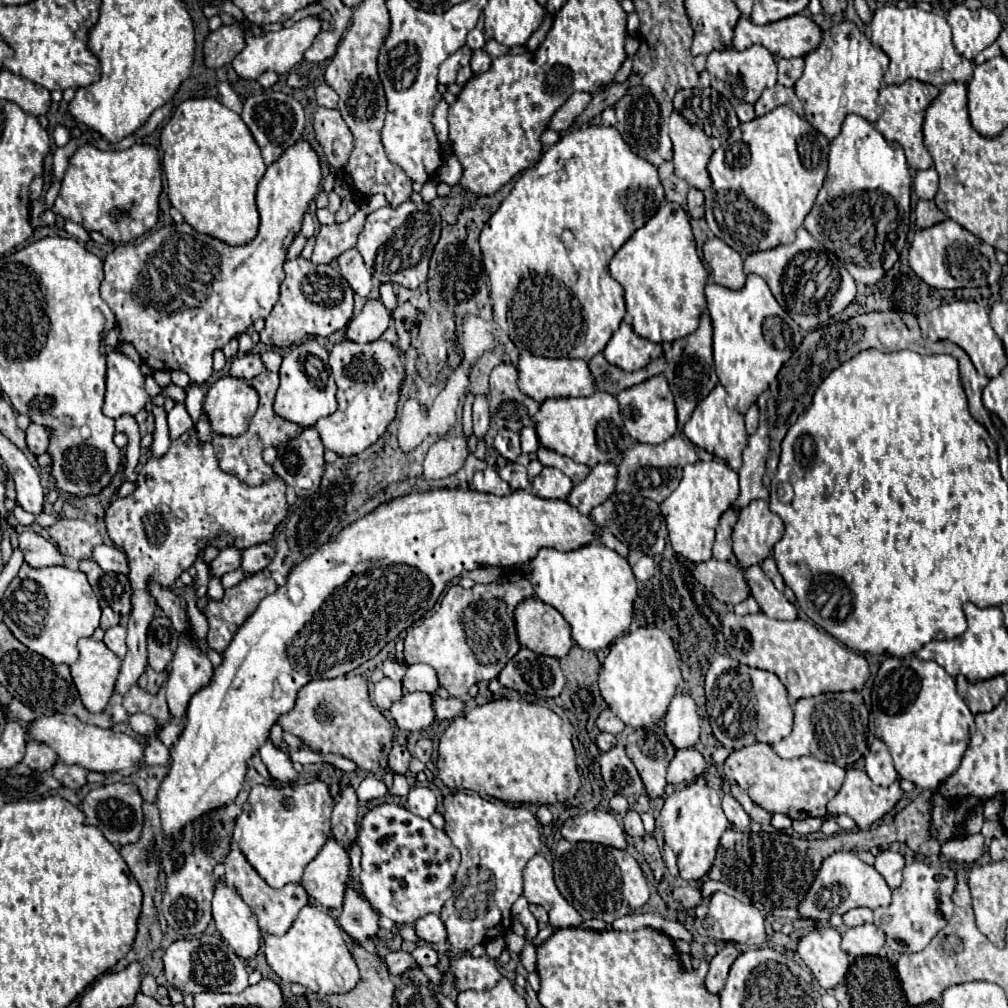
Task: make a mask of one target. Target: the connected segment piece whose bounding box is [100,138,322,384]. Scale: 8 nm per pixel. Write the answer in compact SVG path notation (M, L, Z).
M302 138L298 140L296 144L292 144L290 148L284 150L284 154L274 160L268 168L266 168L266 174L264 178L260 180L258 184L258 192L256 192L256 204L258 204L258 212L260 212L260 230L258 230L258 236L244 244L244 246L222 246L220 240L212 238L212 236L204 236L204 234L198 234L190 224L182 222L182 224L170 224L170 226L164 226L156 232L152 232L144 242L140 244L120 244L118 248L114 248L106 260L104 260L104 282L102 282L102 298L106 300L106 304L112 308L112 312L116 314L116 326L120 328L120 340L126 340L126 342L132 342L134 348L138 350L140 358L152 368L152 370L182 370L190 376L190 380L194 382L206 382L210 376L212 376L212 354L216 348L224 348L232 338L240 336L242 332L246 332L258 318L266 318L270 314L270 310L274 308L274 304L278 302L278 296L280 296L280 282L284 278L284 272L282 272L282 264L286 260L286 252L288 252L288 246L292 244L294 236L300 232L302 228L302 218L310 206L310 202L314 200L314 196L318 194L320 190L320 180L322 180L322 168L320 168L320 158L318 154L314 152L314 148Z

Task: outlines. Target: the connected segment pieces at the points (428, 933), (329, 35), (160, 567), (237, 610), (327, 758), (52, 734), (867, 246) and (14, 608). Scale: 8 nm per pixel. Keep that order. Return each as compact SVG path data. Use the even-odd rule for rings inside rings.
M428 914L428 916L420 918L416 922L416 932L418 932L420 940L424 940L428 944L446 942L446 926L440 920L440 916L436 916L436 914Z
M330 30L330 32L320 32L314 40L314 44L306 50L304 58L311 63L321 63L326 58L332 58L336 52L336 44L338 44L338 36Z
M188 430L184 436L174 440L170 450L162 458L150 458L144 464L144 468L140 470L140 474L144 474L146 480L138 482L138 488L130 496L114 500L106 510L108 536L128 556L128 562L130 562L128 578L130 578L130 586L132 586L132 612L130 612L130 620L128 620L128 638L126 638L128 654L122 660L120 676L116 682L118 694L126 694L128 688L132 684L136 684L136 680L140 678L140 674L146 668L146 632L148 632L148 626L150 626L154 612L158 608L152 594L148 594L148 584L156 582L162 588L170 588L178 580L178 576L194 564L198 550L206 548L208 540L216 538L220 532L230 534L234 538L232 544L240 546L240 550L250 548L260 542L268 542L272 538L276 526L288 514L288 502L284 496L287 486L279 476L260 486L246 486L236 476L230 476L220 470L212 444L208 442L208 444L200 446L196 430Z
M264 568L248 578L244 578L240 584L236 584L234 588L228 588L224 590L224 596L222 600L212 600L212 598L206 598L206 608L204 608L204 616L208 620L208 644L212 650L216 650L218 654L222 654L228 644L232 642L232 636L238 632L238 628L246 622L246 618L256 610L256 606L260 604L262 598L270 596L276 592L276 582L272 580L270 576L270 570Z
M322 754L322 762L328 762L328 764L336 766L342 772L354 772L358 768L352 760L348 760L344 756L338 756L338 754Z
M68 714L40 716L32 720L28 726L28 740L36 740L50 746L64 764L76 764L94 772L118 772L128 776L136 772L142 764L142 744L138 740L114 730L88 726L76 716Z
M848 114L842 132L830 142L828 176L814 208L804 220L804 228L826 250L838 256L856 284L876 284L896 264L906 244L911 190L912 177L902 146L898 142L886 142L886 138L862 116ZM892 226L900 226L900 232L894 232ZM886 260L888 270L884 268Z
M24 562L4 592L4 624L14 634L14 638L32 652L48 658L54 664L70 666L78 658L76 642L82 636L92 636L100 624L100 606L84 572L72 572L66 566L36 570Z

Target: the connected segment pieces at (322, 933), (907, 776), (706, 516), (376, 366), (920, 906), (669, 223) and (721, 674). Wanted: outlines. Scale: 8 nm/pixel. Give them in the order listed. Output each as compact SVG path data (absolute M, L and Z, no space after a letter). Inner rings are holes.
M304 906L284 936L266 936L266 960L270 968L286 982L302 984L316 994L340 994L356 988L360 976L356 962L344 942L344 930L338 922L316 906Z
M916 656L886 658L880 664L872 686L872 716L880 728L880 738L886 742L894 758L896 772L900 778L914 782L918 790L936 790L960 766L970 742L970 726L974 724L972 712L956 692L954 678L948 676L934 660L922 662Z
M716 460L696 462L684 468L680 486L660 504L660 510L666 518L668 536L674 552L692 562L706 562L712 558L714 530L720 516L736 502L738 498L738 474Z
M342 340L334 344L330 352L330 368L338 384L338 410L316 422L322 446L338 456L354 456L370 448L388 428L396 416L400 398L400 386L404 380L404 368L400 362L400 350L386 340L372 344L358 344Z
M922 862L904 868L902 884L892 890L888 908L874 910L874 924L886 932L886 944L900 954L920 952L948 924L952 916L952 892L956 888L956 872L944 866L928 866Z
M662 202L658 212L614 254L610 274L624 286L632 326L642 338L656 344L671 343L696 330L706 310L704 286L708 270L698 258L690 220L680 204Z
M716 656L706 672L706 708L716 740L732 750L754 742L774 744L792 732L788 692L776 674L744 666L730 656Z

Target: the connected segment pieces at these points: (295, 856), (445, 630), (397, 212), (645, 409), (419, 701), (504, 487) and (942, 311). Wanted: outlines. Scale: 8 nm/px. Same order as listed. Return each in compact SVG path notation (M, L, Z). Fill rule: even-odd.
M316 778L308 784L292 782L288 786L274 786L274 784L260 784L250 790L250 796L242 808L242 814L236 818L234 826L234 842L240 846L248 862L254 866L254 870L272 886L282 888L290 882L300 882L302 872L306 864L320 852L324 842L328 840L326 828L330 824L330 814L334 808L334 798L330 794L330 788L326 782Z
M520 572L500 576L490 584L474 584L470 590L464 590L460 584L452 584L440 602L440 608L407 629L406 638L404 638L406 664L432 666L438 674L438 684L446 688L450 696L460 698L468 694L472 684L496 678L500 670L506 666L506 662L520 650L520 642L516 638L516 628L514 628L514 610L518 602L530 596L534 596L532 584Z
M408 200L408 202L400 204L398 208L386 206L386 208L370 212L366 216L364 228L358 236L356 250L362 254L368 272L374 278L378 278L380 282L392 282L392 284L400 284L406 288L418 288L428 276L428 262L430 262L430 256L432 256L432 250L434 250L438 238L440 238L440 214L438 214L438 210L426 202L414 204L412 200Z
M664 374L652 376L636 386L630 386L626 390L622 390L616 396L618 404L620 404L620 414L624 418L624 428L628 430L628 434L636 440L636 442L644 442L644 444L660 444L664 440L668 440L670 436L676 434L678 430L678 422L676 422L676 406L674 406L674 398L672 392L668 388L668 382L664 378Z
M408 692L400 698L400 702L392 704L390 712L392 712L398 728L414 732L414 730L428 728L436 720L432 702L434 702L434 694Z
M486 468L482 472L476 472L474 474L474 480L472 480L472 486L478 492L488 492L488 494L494 494L494 496L508 496L508 494L512 494L510 486L492 468Z
M974 300L955 301L952 304L944 304L938 310L930 312L930 324L932 324L932 334L940 340L950 340L958 344L972 360L976 370L988 378L994 378L1000 374L1006 362L1004 346L1002 340L994 334L988 318L988 310L978 306Z

